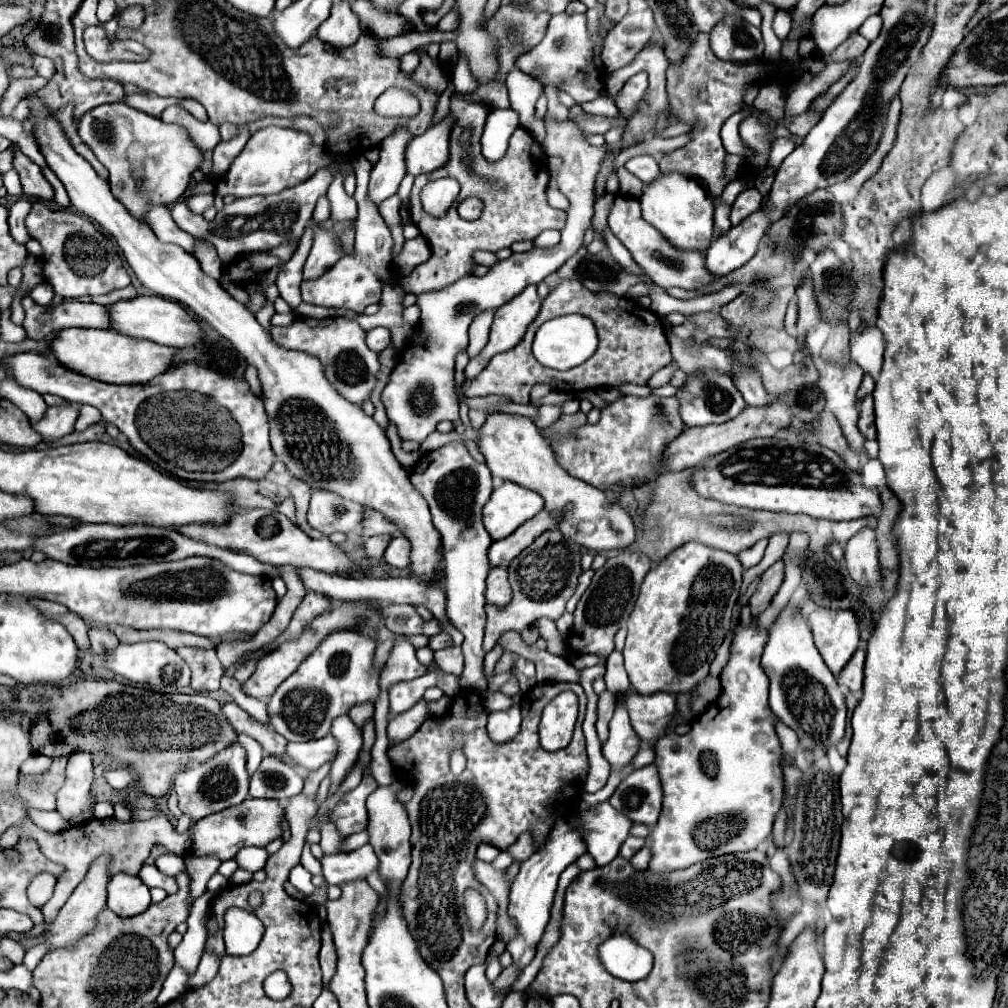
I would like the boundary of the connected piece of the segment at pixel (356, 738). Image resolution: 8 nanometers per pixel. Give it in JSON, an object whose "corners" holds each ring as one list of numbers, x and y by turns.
{"corners":[[342,715,338,719,334,719,330,733,338,739,340,749,338,749,338,757,340,761,332,763,330,769,330,777,332,777,332,787,330,787,330,795,340,787,342,779,346,777,348,769,354,765,354,761,358,759,358,753,362,749,362,731,356,723,352,723,352,719,348,715]]}

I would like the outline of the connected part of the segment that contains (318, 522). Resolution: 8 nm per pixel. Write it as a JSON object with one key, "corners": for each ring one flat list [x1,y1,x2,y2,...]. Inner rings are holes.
{"corners":[[318,489,312,493,308,523,310,527,330,535,334,531,350,533,360,527,364,519,364,507,360,503,342,499,338,493]]}

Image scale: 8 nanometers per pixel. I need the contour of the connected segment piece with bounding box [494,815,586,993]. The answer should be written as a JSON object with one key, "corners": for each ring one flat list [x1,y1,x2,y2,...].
{"corners":[[570,815,566,817,558,817,550,829,550,833,546,835,546,841,540,849,536,849,522,865,520,865,520,873,516,875,514,883,512,883,512,891,510,891,510,907,508,913,514,919,516,927,518,927,518,935,506,945,506,949,510,951,514,963,504,969,500,973,500,977,494,981,498,991,512,991,512,983,516,981,516,975,520,973,522,967,526,967,532,959,534,959,534,951,538,941,544,935,544,929,550,921,550,909,552,909,552,901,554,901,554,893,556,893,556,883,560,873,574,863,580,855,586,853,586,843,584,843,584,835,582,831,578,831,578,815]]}

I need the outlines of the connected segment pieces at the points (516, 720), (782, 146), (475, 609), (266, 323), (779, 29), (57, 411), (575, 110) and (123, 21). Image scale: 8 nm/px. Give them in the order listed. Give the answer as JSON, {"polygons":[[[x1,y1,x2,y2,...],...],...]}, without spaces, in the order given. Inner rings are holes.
{"polygons":[[[512,705,506,711,498,711,498,713,490,713,488,717,488,735,494,741,510,741,520,727,520,707]],[[776,138,771,145,768,165,772,165,774,169,778,169,778,167,780,167,780,163,782,163,782,159,787,157,795,147,795,144,789,138]],[[452,441,440,449,424,453,418,459,420,465,410,473,410,481,416,491,426,499,434,529,442,537,444,545,444,573,446,573,446,611,452,625,464,635,464,673,460,685,464,689,486,691,488,683,484,673,483,637,486,622,486,575,490,571,488,547,492,543,488,531,482,525,482,507,492,495,492,475,484,463,470,457,468,449,460,441]],[[264,305,258,313,256,313,256,317,258,317,258,323,270,333,270,329,272,329,272,325,270,325,270,319,272,319,272,315,274,315,274,307,272,305]],[[776,11,774,17,774,33,778,35,780,41,786,39,786,35,790,33,792,29,792,19,790,15,780,15,780,11]],[[64,403,48,407,42,421,38,421,32,427,42,435,44,441,54,441,66,433,72,433,76,419,78,419,78,407,74,403]],[[574,105,570,109,570,119,578,123,578,127,590,135,590,133,606,133,610,131,612,127,622,127,626,129,626,123,620,121,620,119,606,119,606,117,588,117,588,115,582,115,582,109,578,105]],[[132,7,132,9,128,9,128,11,118,13,117,17,120,25,122,25,124,29,134,29,134,27,138,27,138,25,142,23,142,9]]]}

